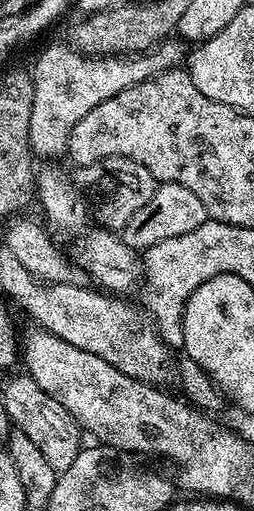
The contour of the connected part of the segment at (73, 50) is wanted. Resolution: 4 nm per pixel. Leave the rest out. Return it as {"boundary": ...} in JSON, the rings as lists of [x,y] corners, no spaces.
{"boundary":[[[166,39],[148,53],[132,55],[90,55],[72,44],[49,45],[31,66],[35,103],[31,103],[31,147],[34,158],[57,157],[69,147],[69,136],[75,131],[75,123],[87,115],[99,103],[119,95],[132,85],[159,76],[168,69],[176,69],[186,60],[187,49],[180,40]]]}

